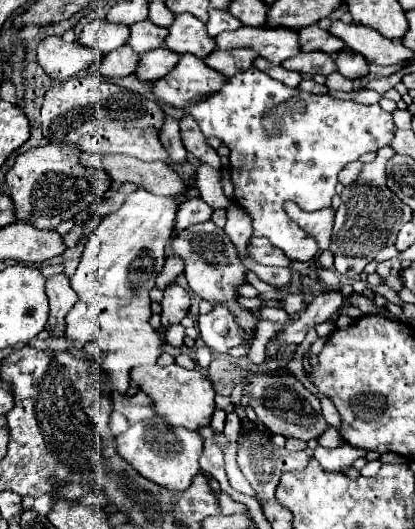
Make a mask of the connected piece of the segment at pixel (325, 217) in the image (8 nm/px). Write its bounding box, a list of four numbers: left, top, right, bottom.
[283,201,335,250]

